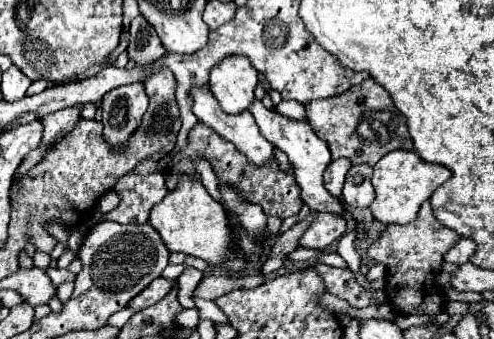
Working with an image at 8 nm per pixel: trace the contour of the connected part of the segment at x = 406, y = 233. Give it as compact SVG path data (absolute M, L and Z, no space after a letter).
M429 201L421 205L415 221L407 225L387 225L381 231L381 237L367 249L367 257L387 265L389 273L385 295L387 303L397 315L427 315L433 319L443 311L445 299L437 287L437 277L441 275L441 265L447 249L451 249L451 245L455 245L459 239L461 237L453 229L439 225Z

